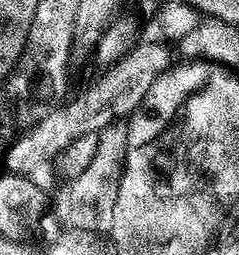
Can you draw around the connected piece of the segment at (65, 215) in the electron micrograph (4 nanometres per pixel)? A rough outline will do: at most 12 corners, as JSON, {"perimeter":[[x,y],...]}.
{"perimeter":[[129,126],[97,134],[91,163],[68,182],[55,212],[66,230],[113,228]]}

